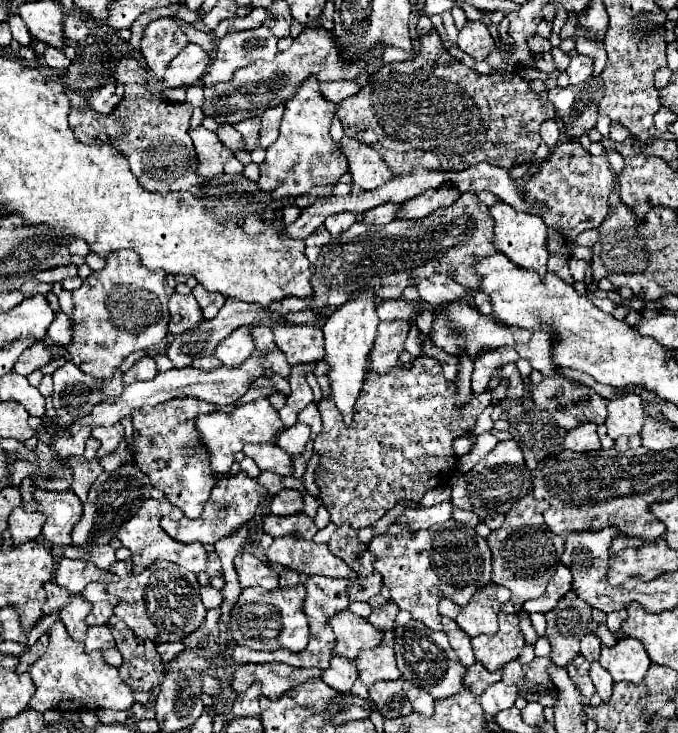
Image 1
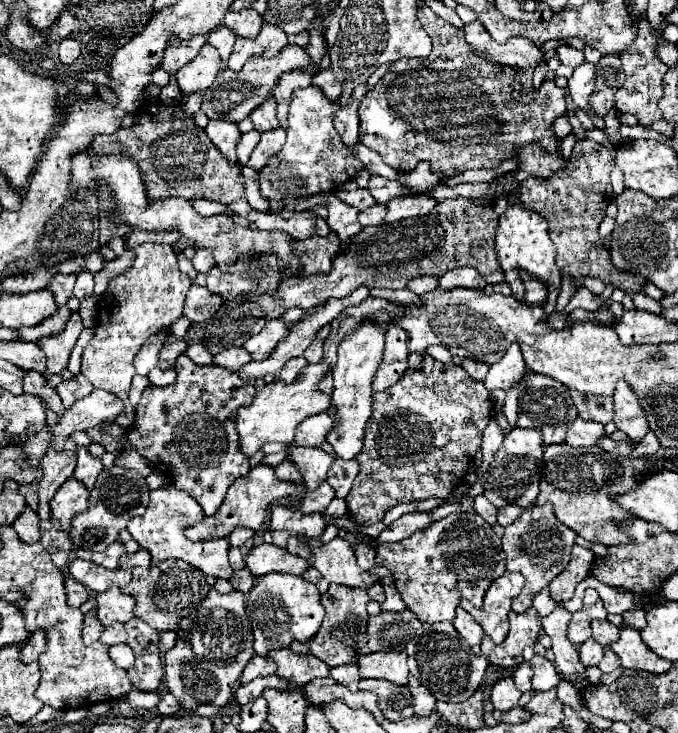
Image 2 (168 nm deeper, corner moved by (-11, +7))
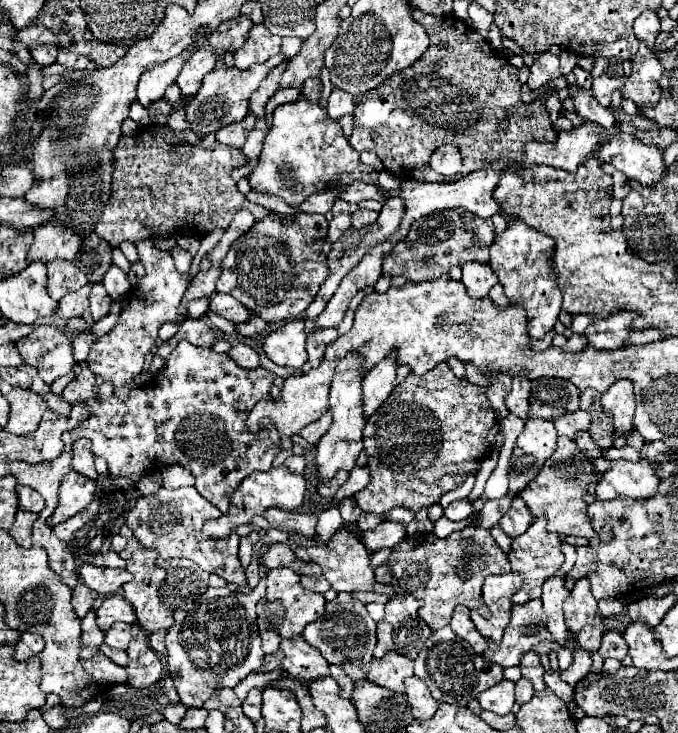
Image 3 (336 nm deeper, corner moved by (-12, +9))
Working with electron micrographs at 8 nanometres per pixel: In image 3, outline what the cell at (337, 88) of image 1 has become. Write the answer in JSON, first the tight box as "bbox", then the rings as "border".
{"bbox":[302,78,322,102],"border":[[[308,78],[302,86],[302,94],[304,94],[304,98],[308,98],[308,102],[318,102],[322,96],[322,80],[320,78]]]}

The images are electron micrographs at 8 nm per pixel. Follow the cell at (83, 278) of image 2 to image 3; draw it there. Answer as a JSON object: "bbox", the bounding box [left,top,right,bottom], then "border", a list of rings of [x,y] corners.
{"bbox":[90,284,112,322],"border":[[[94,284],[92,296],[90,296],[90,316],[92,316],[92,320],[98,322],[106,314],[110,314],[110,304],[112,304],[112,298],[106,292],[106,288],[102,284]]]}

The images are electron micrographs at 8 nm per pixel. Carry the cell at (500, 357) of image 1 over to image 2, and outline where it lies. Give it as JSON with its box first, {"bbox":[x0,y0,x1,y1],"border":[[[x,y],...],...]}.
{"bbox":[485,344,525,390],"border":[[[511,344],[509,350],[505,352],[505,356],[489,366],[487,378],[485,378],[485,388],[487,390],[495,390],[495,388],[503,388],[507,390],[509,386],[513,386],[525,372],[525,362],[521,356],[521,348],[519,344]]]}

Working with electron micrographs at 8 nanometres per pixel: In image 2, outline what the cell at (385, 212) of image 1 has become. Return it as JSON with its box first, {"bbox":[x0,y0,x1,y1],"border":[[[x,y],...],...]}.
{"bbox":[359,204,387,226],"border":[[[373,204],[369,208],[365,208],[359,214],[359,222],[361,226],[375,226],[375,224],[383,224],[387,214],[387,204]]]}

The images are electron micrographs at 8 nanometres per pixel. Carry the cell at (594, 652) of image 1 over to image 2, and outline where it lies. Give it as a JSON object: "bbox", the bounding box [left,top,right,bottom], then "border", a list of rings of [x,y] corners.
{"bbox":[579,638,603,666],"border":[[[587,638],[581,646],[579,646],[579,658],[585,666],[591,666],[591,664],[599,664],[603,660],[603,646],[593,640],[593,638]]]}

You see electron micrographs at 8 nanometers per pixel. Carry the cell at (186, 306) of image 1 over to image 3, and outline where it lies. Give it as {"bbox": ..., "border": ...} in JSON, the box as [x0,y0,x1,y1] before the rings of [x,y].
{"bbox":[210,294,250,324],"border":[[[212,294],[210,296],[210,310],[216,312],[218,316],[224,316],[226,320],[238,324],[238,322],[246,322],[250,318],[250,310],[238,302],[236,298],[228,296],[228,294]]]}

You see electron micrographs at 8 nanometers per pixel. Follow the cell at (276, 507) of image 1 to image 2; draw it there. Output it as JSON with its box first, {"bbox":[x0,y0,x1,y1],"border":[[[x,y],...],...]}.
{"bbox":[297,482,335,514],"border":[[[323,482],[323,484],[319,484],[317,490],[313,490],[313,492],[307,490],[307,494],[305,494],[305,498],[301,500],[301,504],[299,504],[297,510],[303,512],[303,514],[323,512],[323,510],[329,506],[329,502],[333,500],[333,496],[335,496],[335,490],[333,490],[327,482]]]}

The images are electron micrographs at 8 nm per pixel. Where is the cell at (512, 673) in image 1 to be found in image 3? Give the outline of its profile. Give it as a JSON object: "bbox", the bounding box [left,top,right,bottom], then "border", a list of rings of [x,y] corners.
{"bbox":[516,678,534,704],"border":[[[520,678],[520,680],[516,682],[516,702],[518,702],[518,704],[526,704],[532,696],[534,696],[532,684],[530,684],[526,678]]]}

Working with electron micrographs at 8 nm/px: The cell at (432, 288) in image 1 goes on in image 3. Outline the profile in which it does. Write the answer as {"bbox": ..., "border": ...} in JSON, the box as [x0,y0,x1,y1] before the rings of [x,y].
{"bbox":[462,262,498,298],"border":[[[468,262],[468,266],[462,266],[462,284],[472,298],[486,298],[490,288],[498,284],[498,278],[488,264]]]}

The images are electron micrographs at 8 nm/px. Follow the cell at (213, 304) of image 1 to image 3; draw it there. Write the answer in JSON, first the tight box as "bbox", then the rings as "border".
{"bbox":[216,212,328,324],"border":[[[270,212],[230,246],[216,292],[238,298],[270,324],[302,314],[316,298],[316,290],[320,290],[320,282],[328,272],[322,252],[326,230],[328,222],[320,214],[296,214],[292,222],[282,222],[280,214]]]}

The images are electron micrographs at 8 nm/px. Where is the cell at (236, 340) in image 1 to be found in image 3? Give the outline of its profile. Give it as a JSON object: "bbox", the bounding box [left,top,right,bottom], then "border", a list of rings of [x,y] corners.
{"bbox":[264,320,306,368],"border":[[[292,320],[270,332],[264,342],[266,356],[280,366],[302,368],[306,362],[304,320]]]}

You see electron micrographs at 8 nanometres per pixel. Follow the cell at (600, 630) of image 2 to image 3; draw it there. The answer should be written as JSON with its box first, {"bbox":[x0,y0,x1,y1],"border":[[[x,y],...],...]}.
{"bbox":[576,626,604,652],"border":[[[584,626],[580,630],[580,634],[576,636],[578,640],[578,646],[586,652],[596,652],[600,648],[600,642],[602,642],[602,634],[604,634],[604,628],[602,626]]]}

